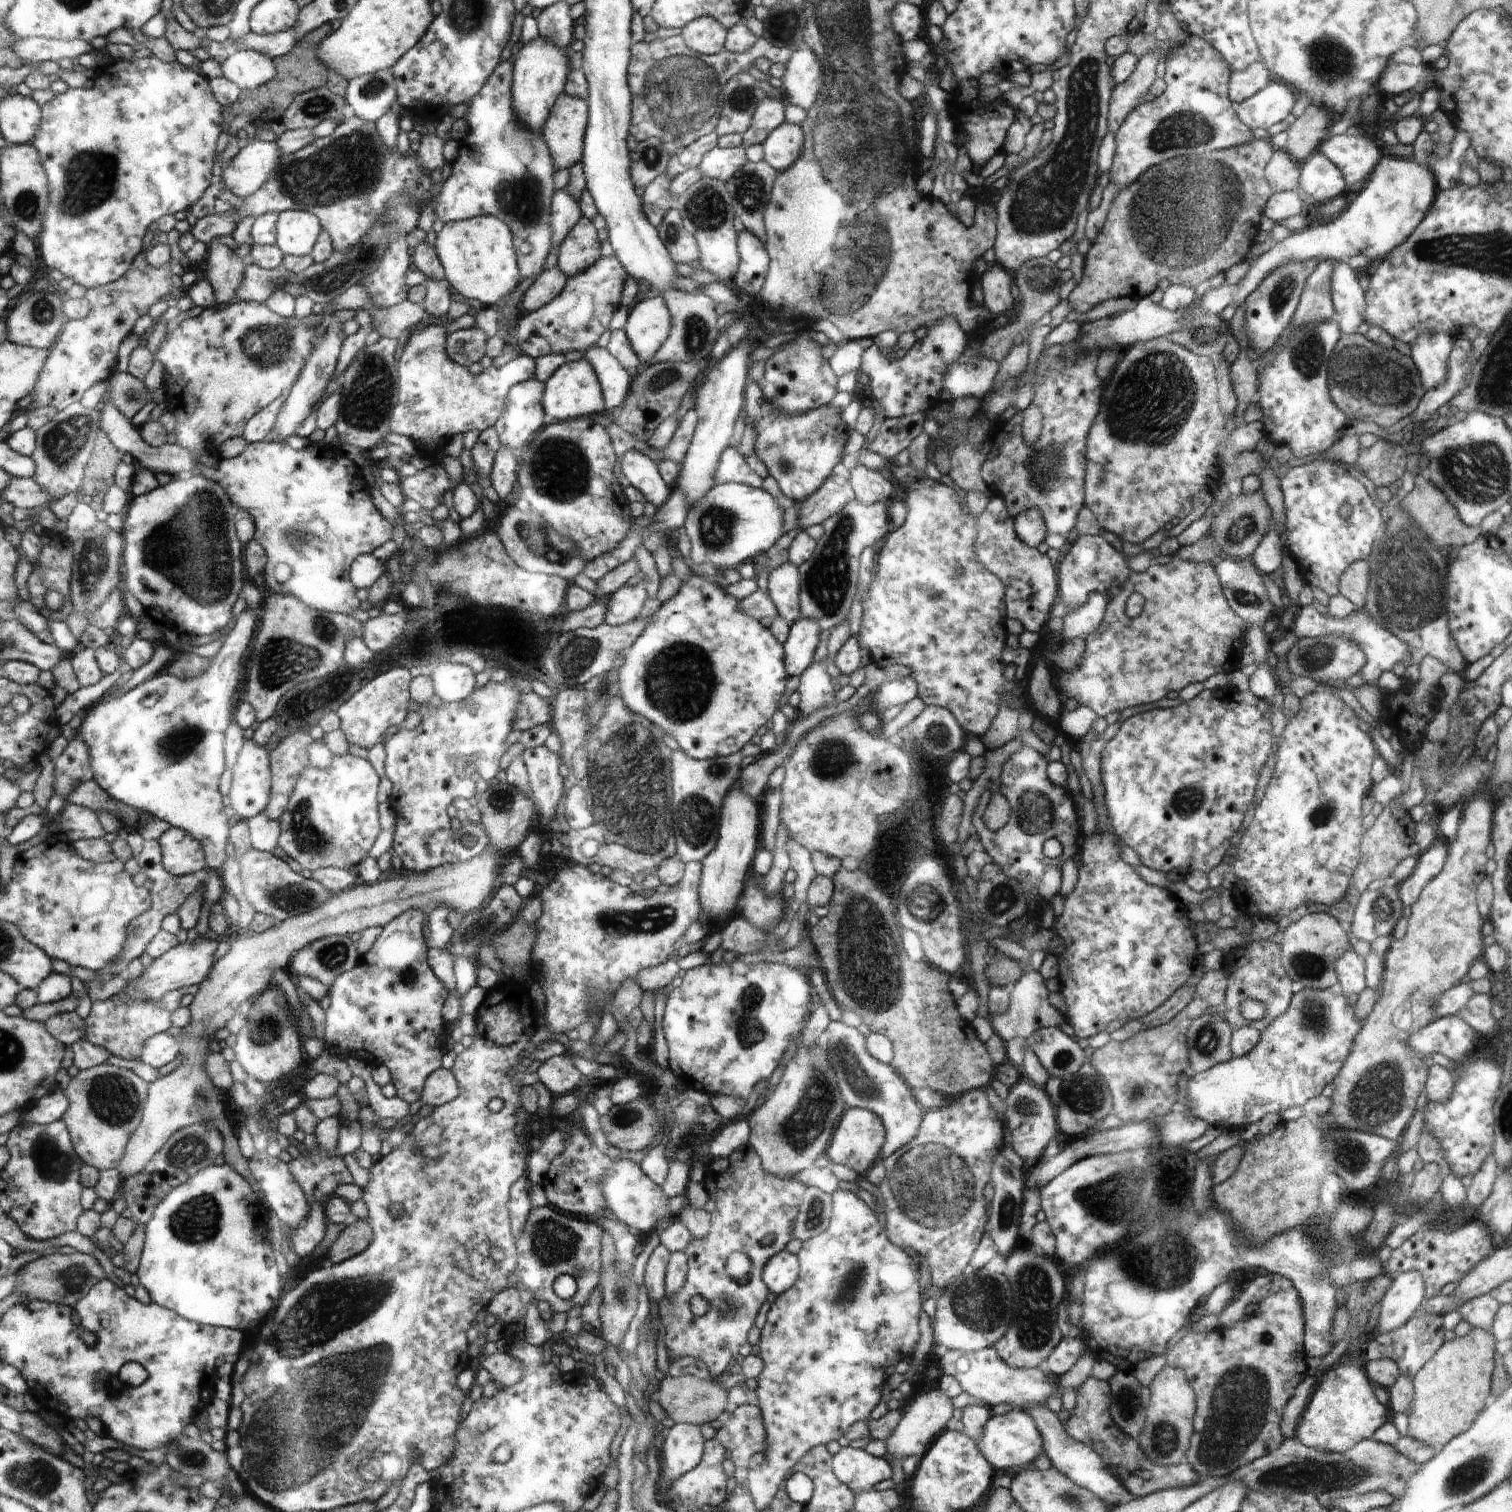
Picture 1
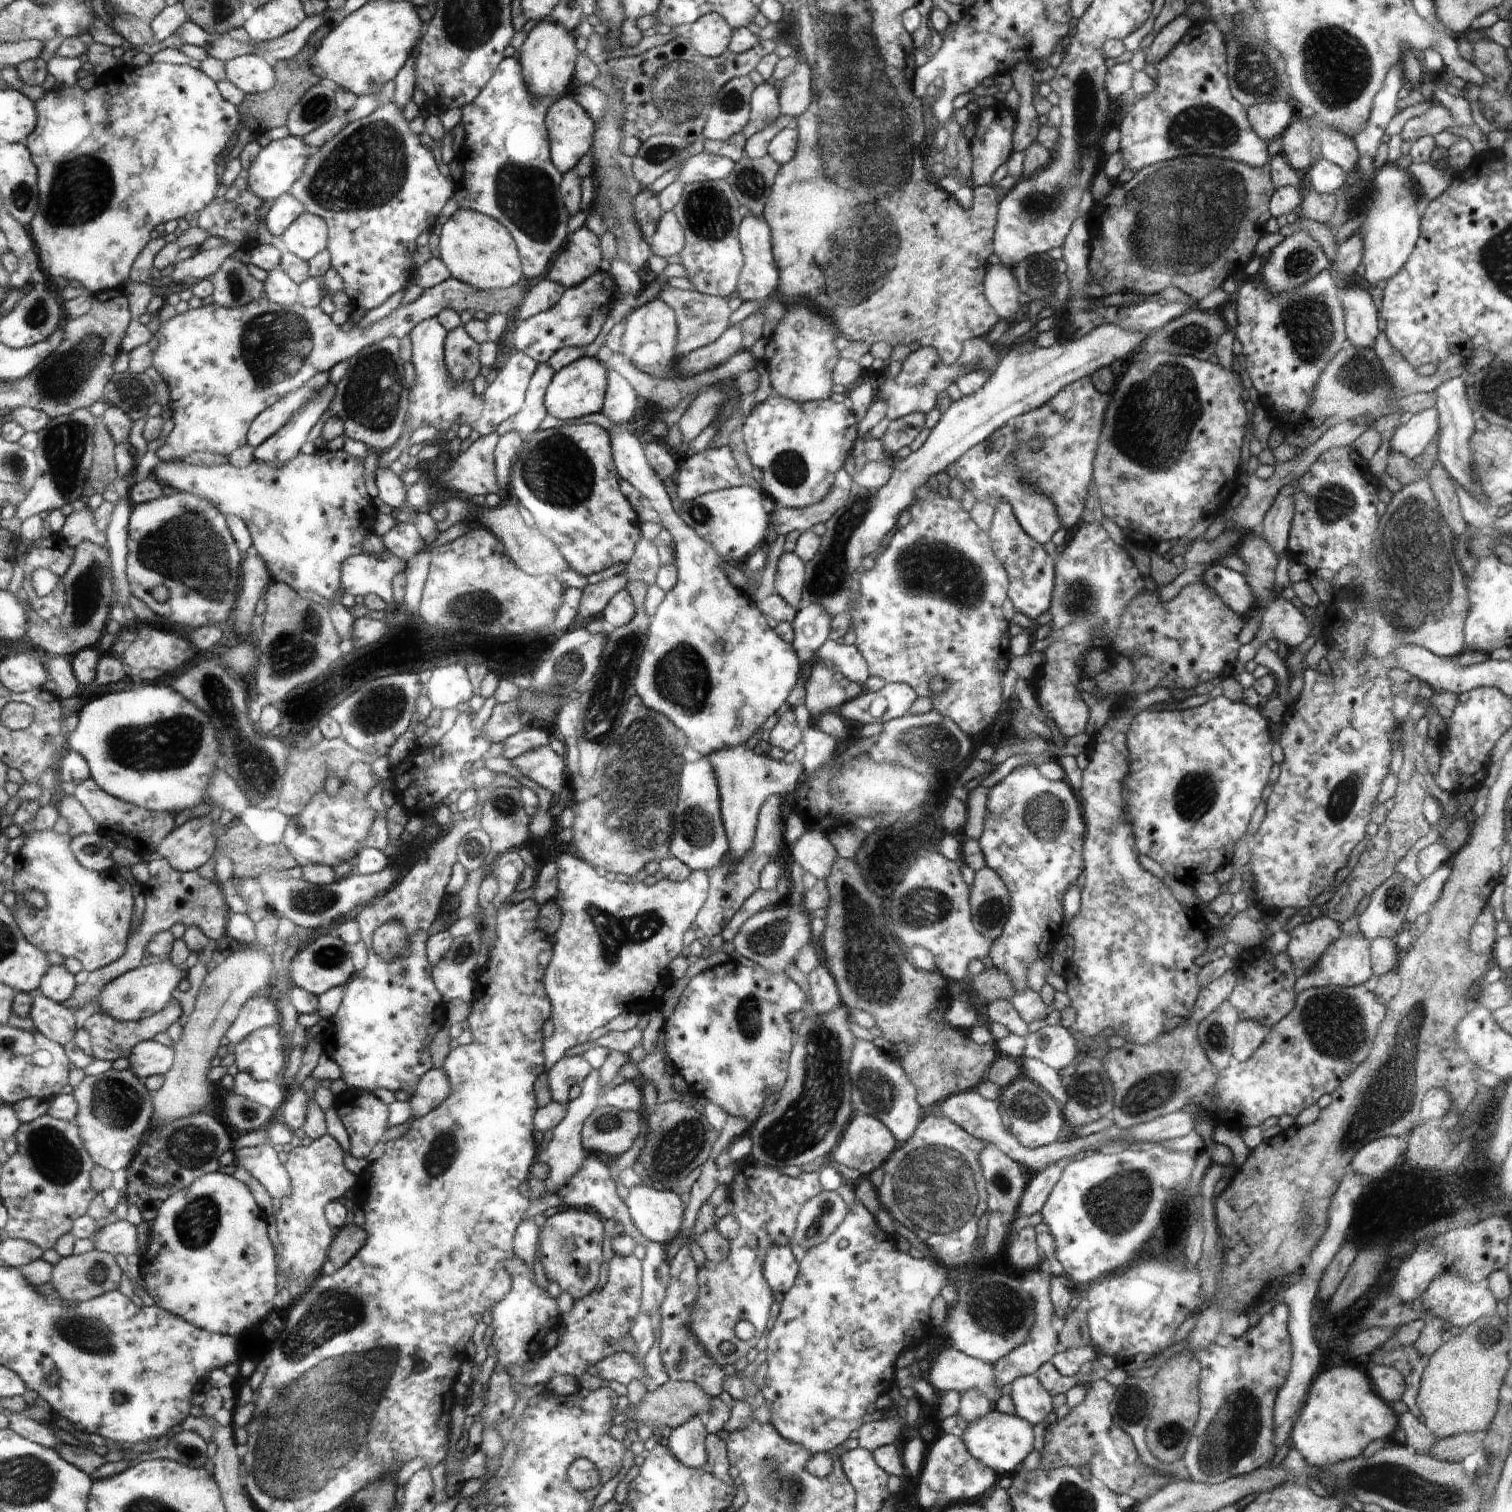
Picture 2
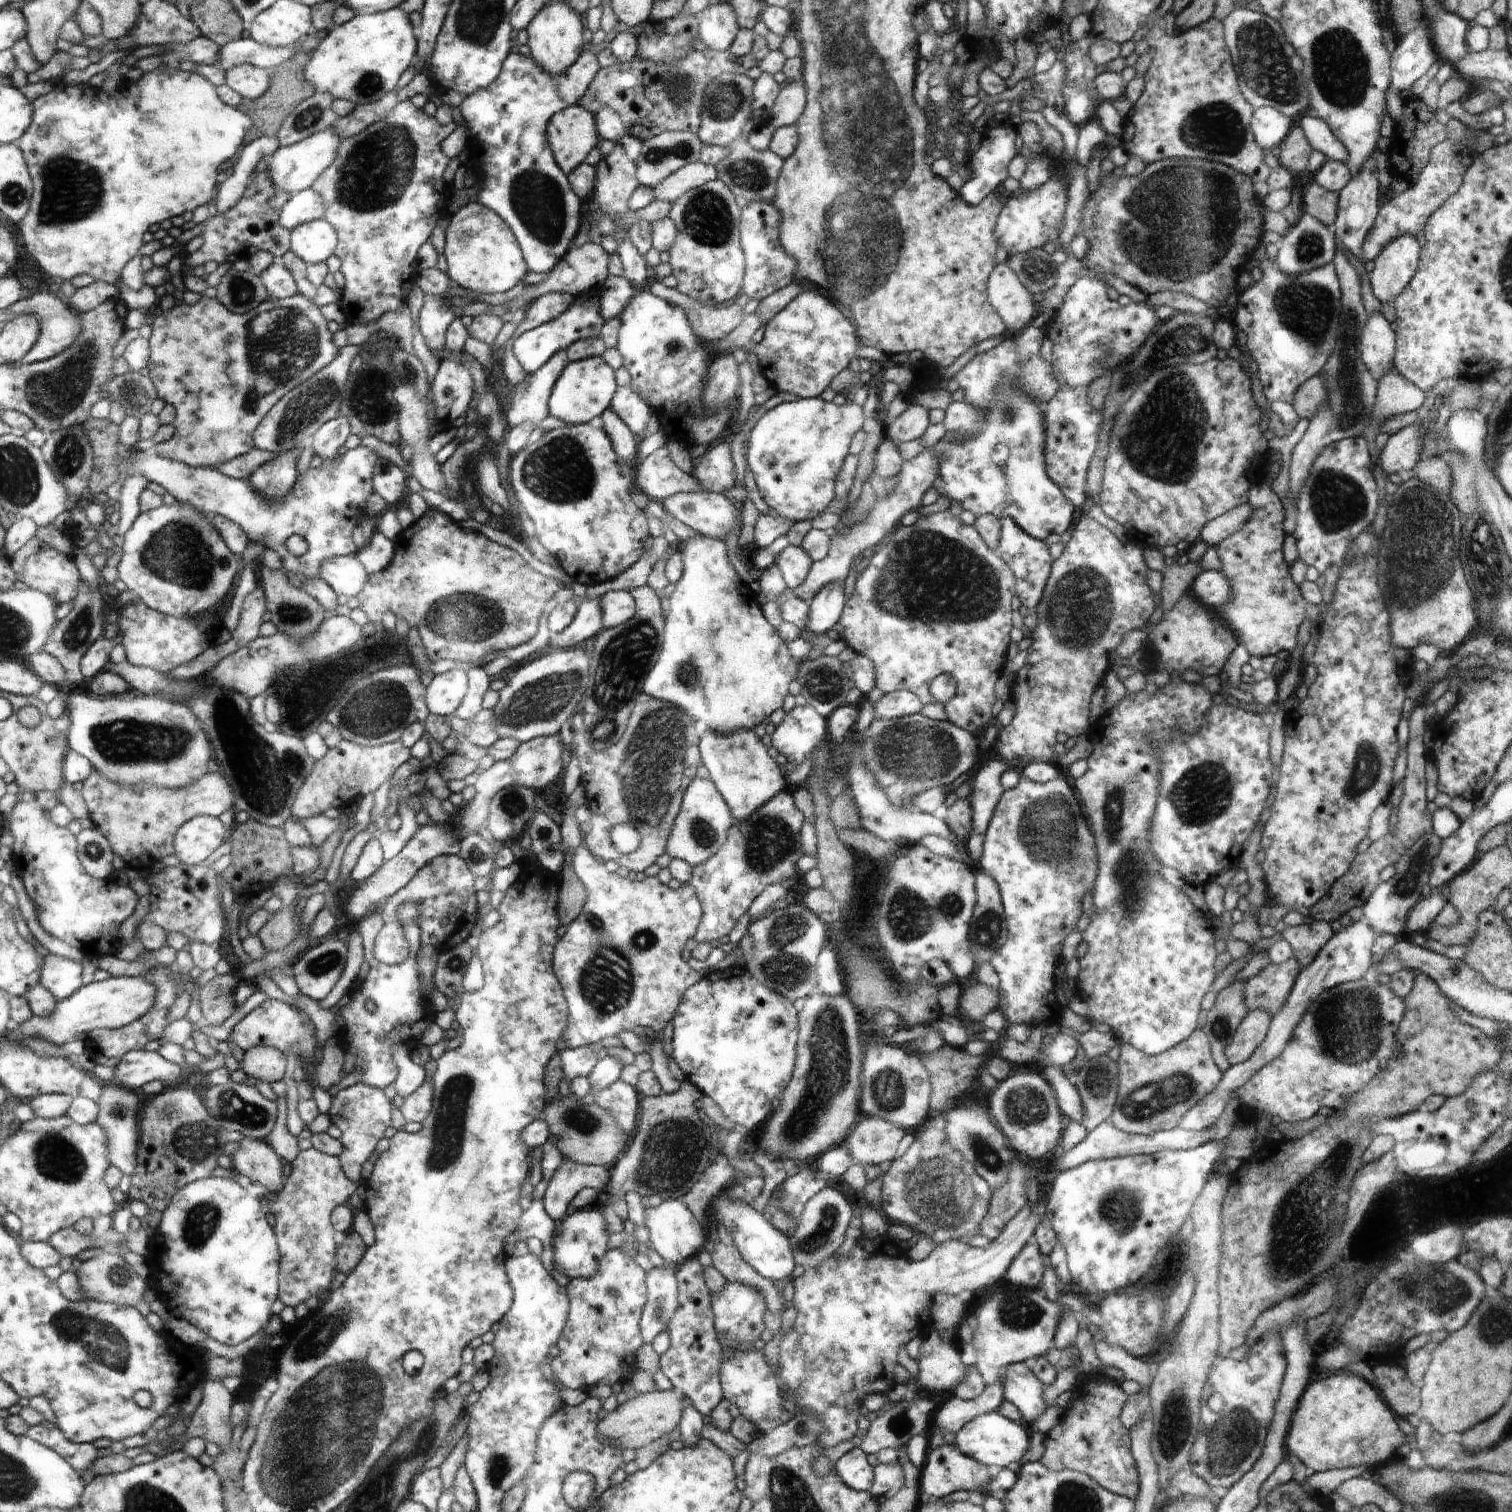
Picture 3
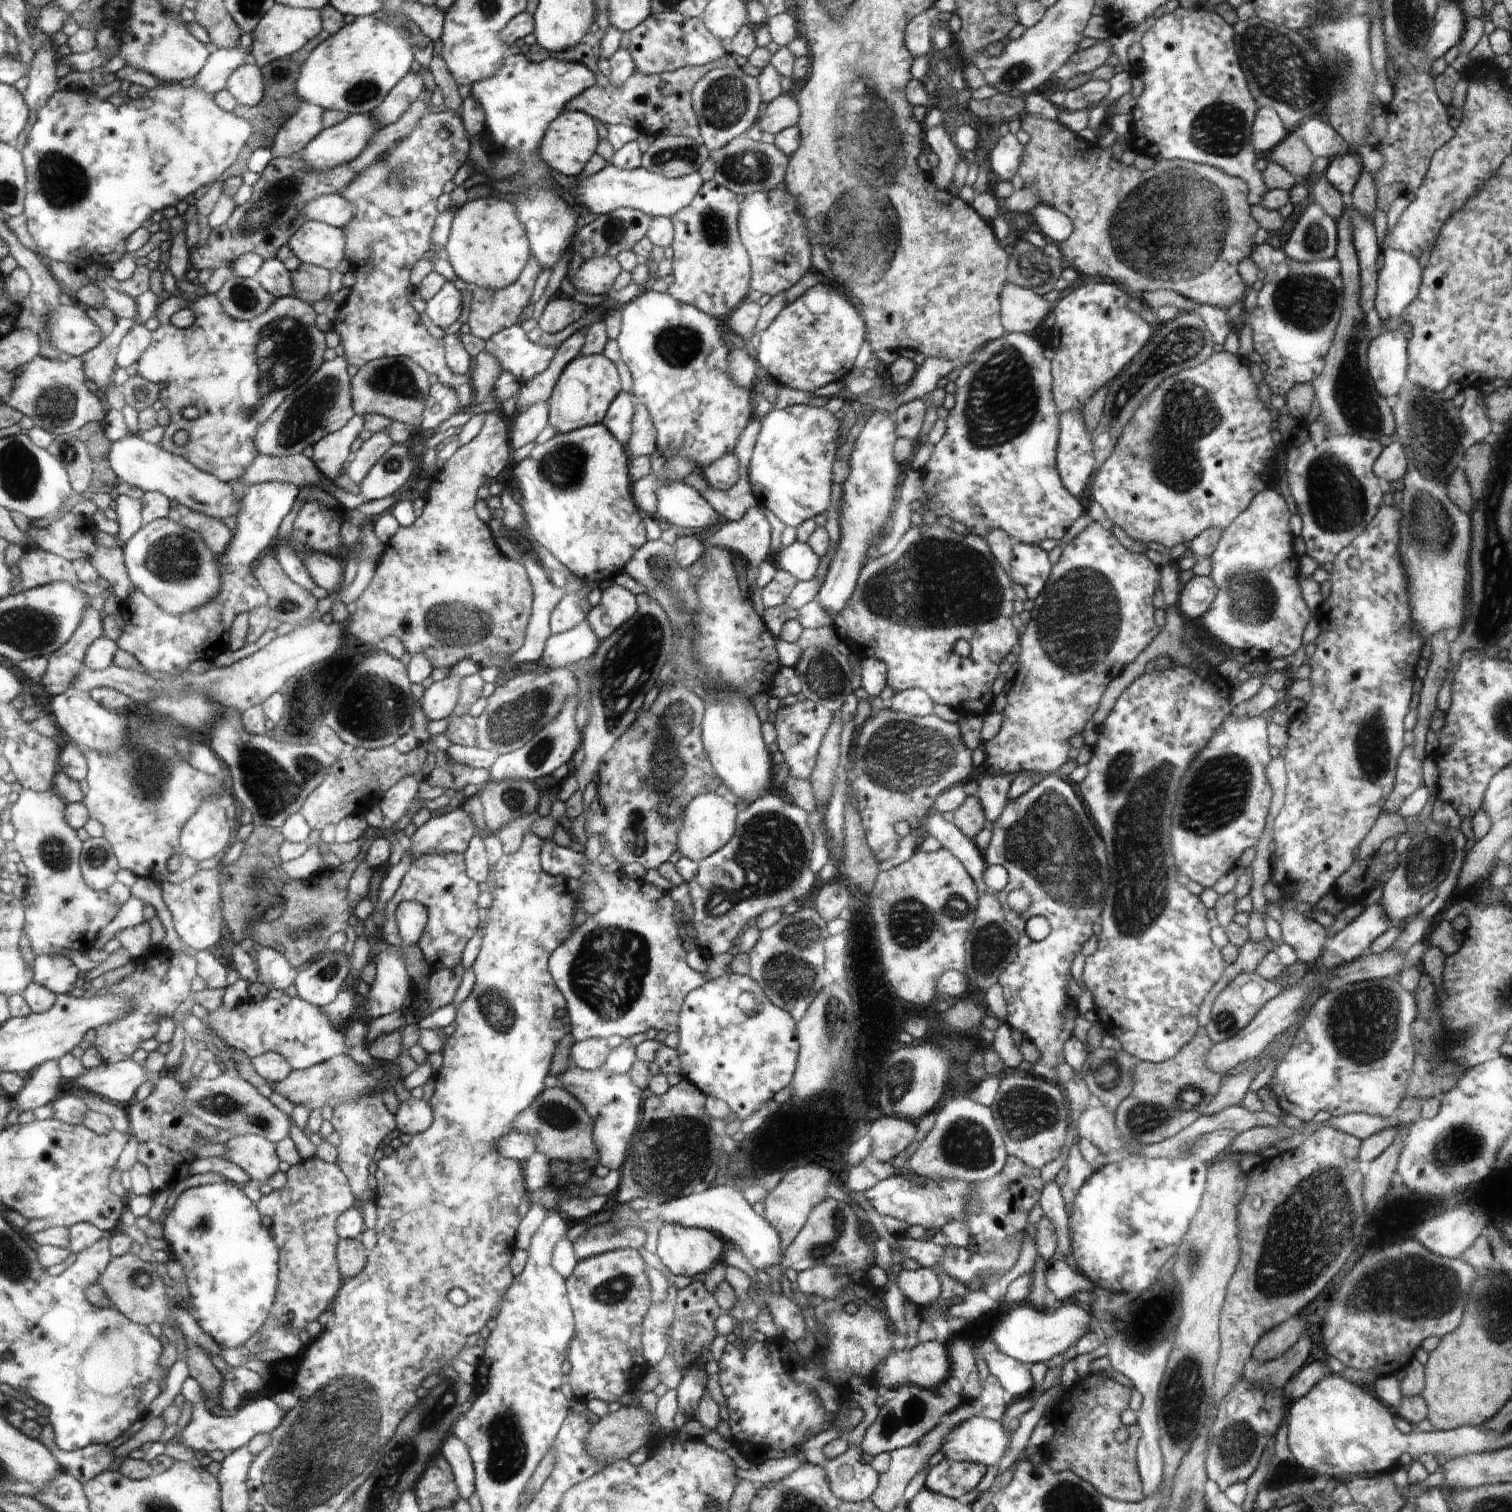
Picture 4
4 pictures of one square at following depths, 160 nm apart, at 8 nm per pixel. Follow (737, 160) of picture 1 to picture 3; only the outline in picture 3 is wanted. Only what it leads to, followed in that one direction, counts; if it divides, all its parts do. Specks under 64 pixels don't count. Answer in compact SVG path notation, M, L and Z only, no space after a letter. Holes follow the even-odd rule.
M698 160L685 164L676 173L672 173L669 177L666 177L664 181L646 187L651 190L651 202L664 201L673 204L674 201L678 201L689 191L698 189L703 184L716 178L717 168Z

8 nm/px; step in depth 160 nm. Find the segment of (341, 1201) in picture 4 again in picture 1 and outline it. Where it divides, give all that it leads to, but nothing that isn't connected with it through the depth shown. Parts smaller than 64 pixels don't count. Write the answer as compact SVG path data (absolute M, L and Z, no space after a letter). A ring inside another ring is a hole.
M338 1118L322 1119L318 1122L314 1132L317 1138L317 1149L310 1151L308 1156L300 1155L288 1162L288 1169L300 1189L302 1189L302 1193L308 1199L310 1208L313 1202L320 1202L320 1204L324 1205L324 1202L334 1195L337 1186L353 1182L352 1175L347 1169L343 1157L336 1155L339 1128Z

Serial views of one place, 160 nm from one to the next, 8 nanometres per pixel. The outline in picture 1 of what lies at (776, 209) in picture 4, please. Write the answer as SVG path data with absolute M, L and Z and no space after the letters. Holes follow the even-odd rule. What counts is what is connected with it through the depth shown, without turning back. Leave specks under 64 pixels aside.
M742 227L738 233L738 250L741 262L731 286L744 290L750 296L756 296L756 294L760 294L765 284L770 258L764 250L764 244L752 234L751 230Z

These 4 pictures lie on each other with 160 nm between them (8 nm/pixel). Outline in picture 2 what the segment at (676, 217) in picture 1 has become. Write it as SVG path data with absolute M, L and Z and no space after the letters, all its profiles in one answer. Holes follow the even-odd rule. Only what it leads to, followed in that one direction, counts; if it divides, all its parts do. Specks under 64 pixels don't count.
M672 211L661 214L657 230L648 241L652 252L656 256L667 259L679 253L685 243L685 234Z

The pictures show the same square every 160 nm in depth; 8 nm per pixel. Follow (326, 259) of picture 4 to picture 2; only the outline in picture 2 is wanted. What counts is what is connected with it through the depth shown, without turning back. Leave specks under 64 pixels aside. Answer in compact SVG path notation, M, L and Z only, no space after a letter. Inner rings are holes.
M309 212L301 215L281 234L282 250L297 254L306 262L328 248L329 227L325 219Z

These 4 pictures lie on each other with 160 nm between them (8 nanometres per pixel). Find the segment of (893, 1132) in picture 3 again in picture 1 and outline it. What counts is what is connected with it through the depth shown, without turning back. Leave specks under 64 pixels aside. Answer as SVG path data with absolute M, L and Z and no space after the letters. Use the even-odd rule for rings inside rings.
M847 1107L825 1153L832 1163L849 1166L864 1177L880 1161L878 1156L883 1150L885 1138L885 1125L877 1114L858 1107Z

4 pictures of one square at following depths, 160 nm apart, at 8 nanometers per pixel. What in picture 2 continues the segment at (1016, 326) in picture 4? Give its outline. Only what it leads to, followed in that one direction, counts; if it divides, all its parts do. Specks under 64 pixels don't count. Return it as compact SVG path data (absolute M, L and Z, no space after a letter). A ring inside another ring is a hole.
M1003 263L990 265L988 272L985 274L985 278L985 297L994 307L994 310L997 311L1005 321L1008 320L1008 318L1012 318L1012 316L1014 316L1014 314L1021 308L1020 302L1018 301L1018 296L1020 296L1021 290L1019 289L1012 269Z

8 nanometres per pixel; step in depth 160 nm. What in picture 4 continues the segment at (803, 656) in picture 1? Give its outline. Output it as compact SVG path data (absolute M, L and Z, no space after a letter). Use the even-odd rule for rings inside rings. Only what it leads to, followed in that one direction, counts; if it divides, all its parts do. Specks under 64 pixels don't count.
M877 410L864 423L854 450L849 458L849 473L841 484L842 504L839 512L840 542L829 564L826 578L816 600L834 616L849 604L857 588L857 578L866 562L866 550L872 538L882 530L886 516L893 510L896 488L900 482L900 468L895 453L896 442L901 434L897 429L895 415L884 410ZM868 540L868 542L866 542Z

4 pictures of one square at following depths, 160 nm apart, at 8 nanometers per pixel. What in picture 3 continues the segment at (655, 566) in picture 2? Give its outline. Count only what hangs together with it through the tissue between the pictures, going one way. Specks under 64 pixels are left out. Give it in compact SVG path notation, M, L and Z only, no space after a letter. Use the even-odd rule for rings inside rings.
M656 537L653 546L645 550L644 554L624 572L613 579L592 585L586 588L586 595L590 599L599 599L604 593L615 590L630 590L646 585L646 580L654 568L656 562L669 546L664 537Z

